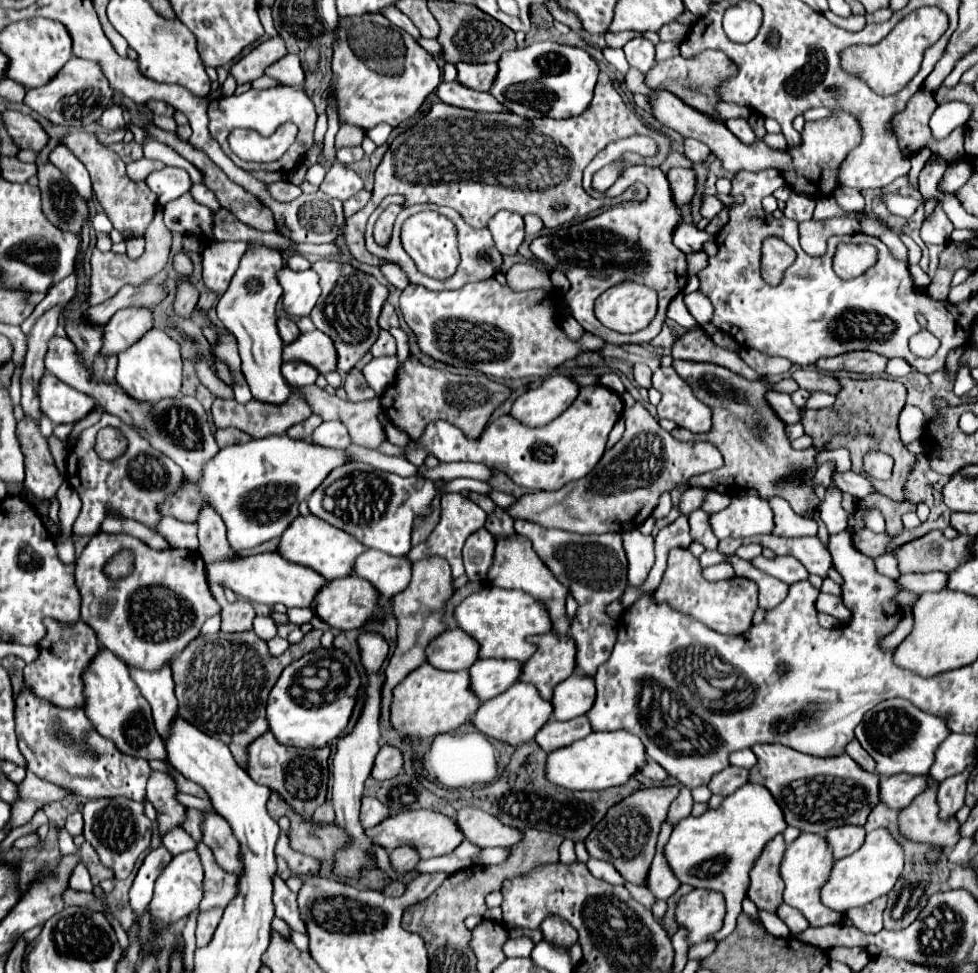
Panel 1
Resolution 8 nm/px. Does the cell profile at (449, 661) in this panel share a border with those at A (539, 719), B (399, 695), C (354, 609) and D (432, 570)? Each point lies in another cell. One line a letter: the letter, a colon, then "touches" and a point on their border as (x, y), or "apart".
A: apart
B: touches (444, 670)
C: apart
D: touches (429, 642)

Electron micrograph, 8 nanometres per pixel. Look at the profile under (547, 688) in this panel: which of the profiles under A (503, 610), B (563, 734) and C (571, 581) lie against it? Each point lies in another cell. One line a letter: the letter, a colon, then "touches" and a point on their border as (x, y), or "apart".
A: touches (534, 643)
B: apart
C: touches (576, 648)

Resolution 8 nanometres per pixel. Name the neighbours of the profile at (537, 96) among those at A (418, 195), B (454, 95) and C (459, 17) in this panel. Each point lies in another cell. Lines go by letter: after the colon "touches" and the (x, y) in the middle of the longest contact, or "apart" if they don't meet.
A: touches (562, 117)
B: touches (498, 101)
C: touches (505, 52)

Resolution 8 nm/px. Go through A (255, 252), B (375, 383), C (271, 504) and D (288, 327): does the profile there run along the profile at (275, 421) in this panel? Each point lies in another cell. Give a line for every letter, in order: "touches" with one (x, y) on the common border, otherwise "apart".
A: touches (272, 403)
B: apart
C: touches (268, 436)
D: apart

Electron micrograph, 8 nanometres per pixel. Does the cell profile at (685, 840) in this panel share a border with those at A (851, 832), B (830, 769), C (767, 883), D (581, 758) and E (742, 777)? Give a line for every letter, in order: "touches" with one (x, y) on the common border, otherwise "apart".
A: apart
B: touches (774, 799)
C: touches (755, 862)
D: apart
E: touches (737, 788)

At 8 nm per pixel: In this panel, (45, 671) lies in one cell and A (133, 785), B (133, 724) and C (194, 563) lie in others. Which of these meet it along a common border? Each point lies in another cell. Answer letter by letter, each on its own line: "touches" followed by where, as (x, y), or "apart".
A: touches (49, 700)
B: touches (81, 674)
C: touches (92, 630)

